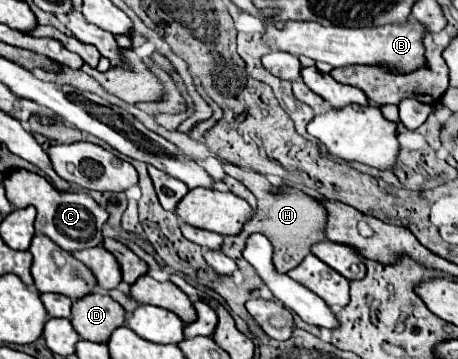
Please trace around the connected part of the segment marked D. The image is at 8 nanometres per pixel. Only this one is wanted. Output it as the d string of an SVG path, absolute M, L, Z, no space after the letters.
M84 295L72 301L70 323L74 331L88 341L106 343L108 335L124 323L124 309L110 295Z

